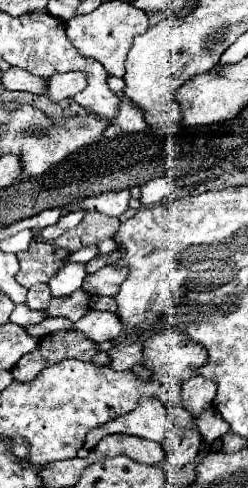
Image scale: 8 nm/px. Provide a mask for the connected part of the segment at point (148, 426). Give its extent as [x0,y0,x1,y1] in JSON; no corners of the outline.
[84,398,168,450]

